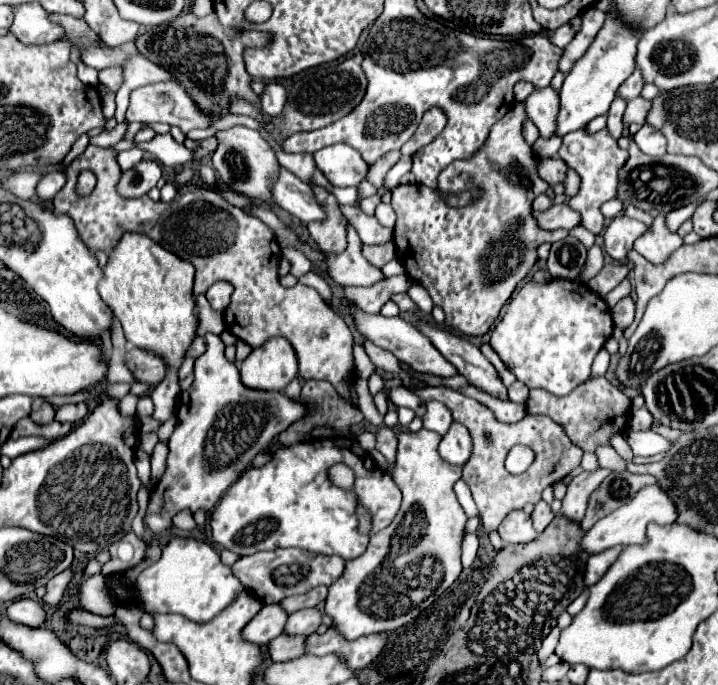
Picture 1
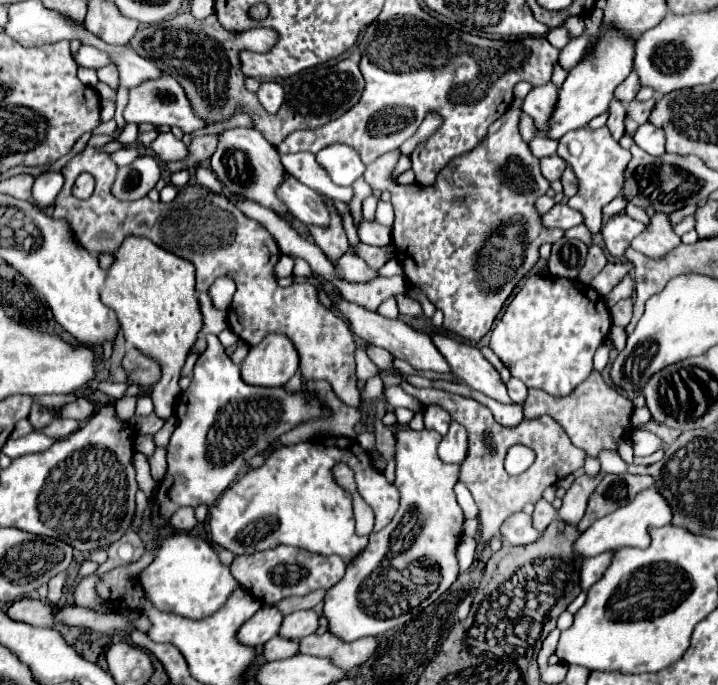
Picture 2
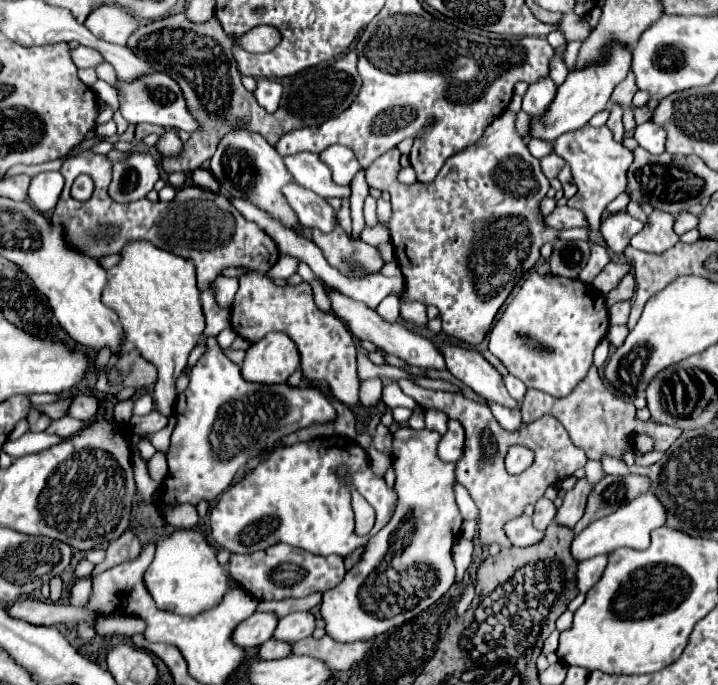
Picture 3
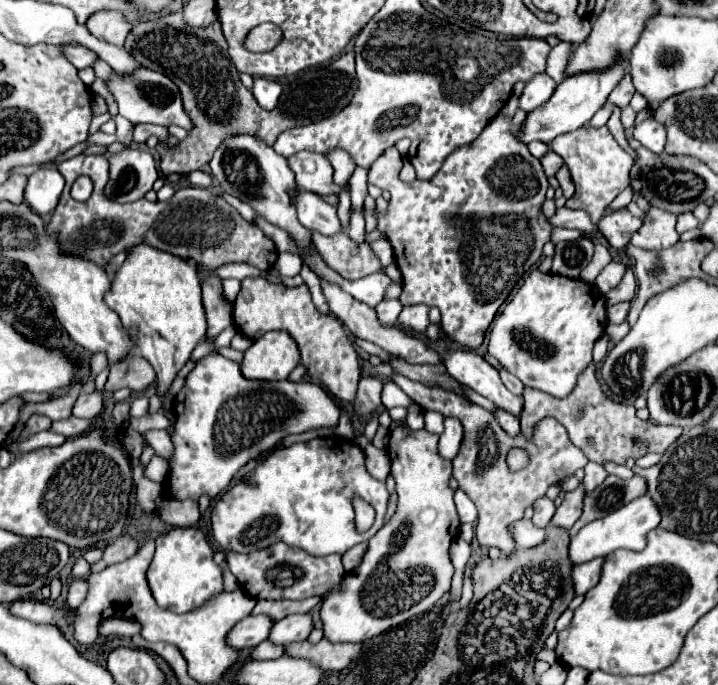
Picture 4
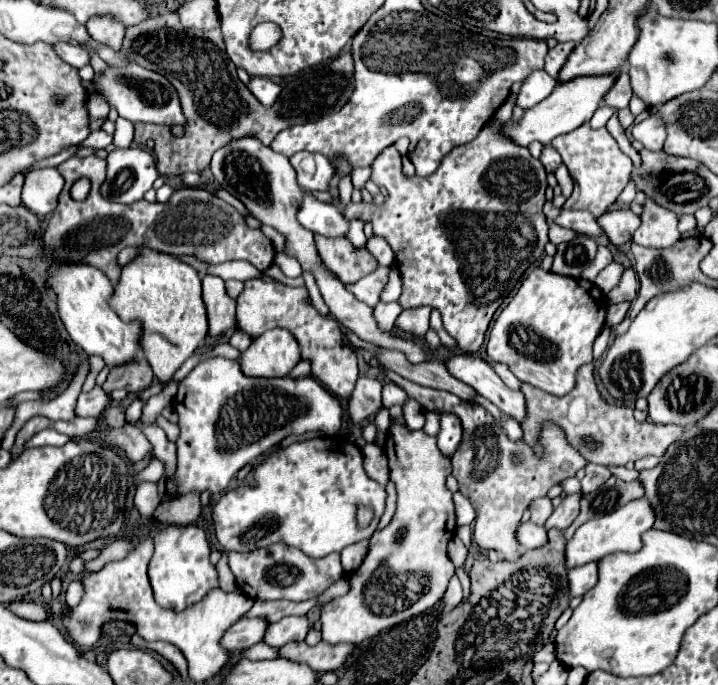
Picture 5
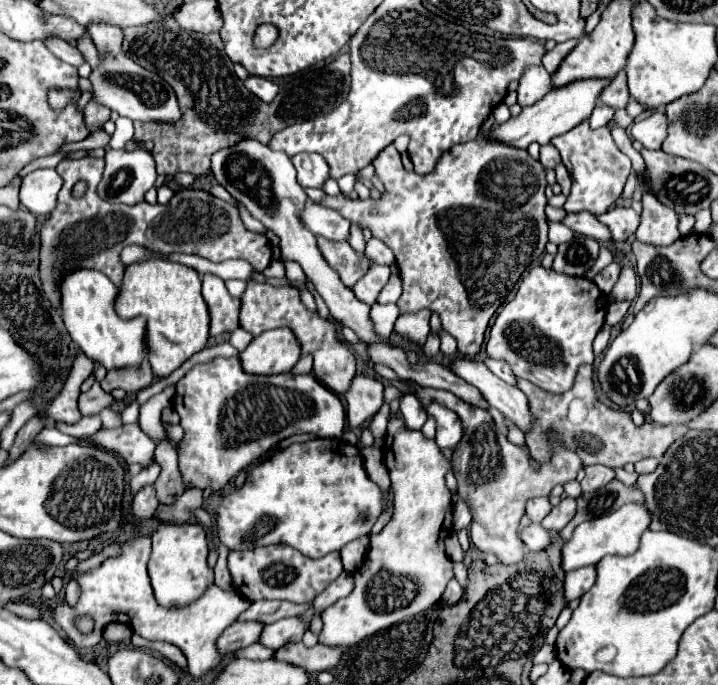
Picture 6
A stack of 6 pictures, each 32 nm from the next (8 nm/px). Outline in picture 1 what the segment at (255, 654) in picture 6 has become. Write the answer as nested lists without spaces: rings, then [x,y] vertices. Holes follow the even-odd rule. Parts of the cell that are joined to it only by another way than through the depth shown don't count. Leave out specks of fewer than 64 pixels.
[[[280,634],[278,638],[274,638],[268,644],[268,656],[274,662],[296,660],[296,658],[300,658],[300,656],[306,654],[306,640],[308,640],[308,636],[288,636],[288,634]]]

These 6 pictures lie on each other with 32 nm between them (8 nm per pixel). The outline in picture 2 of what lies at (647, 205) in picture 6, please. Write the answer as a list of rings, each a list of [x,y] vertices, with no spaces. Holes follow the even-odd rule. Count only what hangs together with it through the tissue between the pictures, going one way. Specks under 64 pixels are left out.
[[[658,212],[652,216],[652,222],[646,226],[646,230],[640,236],[636,236],[636,240],[632,242],[632,248],[642,252],[648,258],[660,260],[680,242],[682,242],[680,236],[670,228],[668,214]]]

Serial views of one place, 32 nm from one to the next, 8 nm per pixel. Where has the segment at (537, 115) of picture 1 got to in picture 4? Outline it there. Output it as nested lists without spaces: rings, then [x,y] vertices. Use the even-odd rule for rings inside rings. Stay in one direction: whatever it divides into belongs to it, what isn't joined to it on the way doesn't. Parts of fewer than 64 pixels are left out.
[[[538,74],[534,76],[526,88],[524,94],[520,96],[520,108],[526,112],[532,112],[534,108],[540,108],[544,100],[552,98],[552,92],[556,90],[556,82],[548,74]]]

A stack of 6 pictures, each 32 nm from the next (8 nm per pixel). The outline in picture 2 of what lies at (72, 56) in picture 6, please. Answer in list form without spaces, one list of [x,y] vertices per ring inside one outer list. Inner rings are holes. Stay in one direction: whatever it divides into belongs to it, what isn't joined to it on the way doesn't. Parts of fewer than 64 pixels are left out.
[[[80,46],[80,50],[78,50],[78,54],[74,56],[74,60],[80,64],[80,66],[86,66],[86,68],[104,68],[104,66],[108,66],[108,64],[114,64],[112,62],[112,58],[106,54],[106,52],[102,52],[102,50],[98,50],[98,48],[94,48],[94,46]]]

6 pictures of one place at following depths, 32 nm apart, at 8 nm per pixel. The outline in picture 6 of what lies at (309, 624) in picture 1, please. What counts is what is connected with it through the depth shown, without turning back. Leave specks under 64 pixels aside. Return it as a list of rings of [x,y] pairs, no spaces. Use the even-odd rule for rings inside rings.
[[[300,616],[298,618],[284,618],[274,624],[264,626],[264,632],[258,642],[276,650],[288,642],[300,642],[306,630],[308,630],[308,622],[304,622]]]

